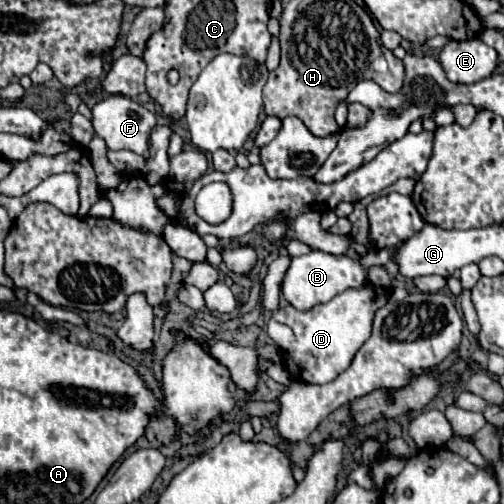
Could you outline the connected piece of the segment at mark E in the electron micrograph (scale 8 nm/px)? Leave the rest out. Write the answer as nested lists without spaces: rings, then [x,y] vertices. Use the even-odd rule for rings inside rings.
[[[478,37],[468,41],[448,41],[438,61],[452,83],[476,83],[492,75],[496,69],[496,51]]]

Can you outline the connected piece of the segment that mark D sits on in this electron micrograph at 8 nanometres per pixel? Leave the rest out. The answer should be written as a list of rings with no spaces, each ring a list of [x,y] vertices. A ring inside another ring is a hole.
[[[368,283],[362,289],[348,289],[336,295],[332,301],[312,307],[310,311],[298,311],[292,305],[276,309],[268,319],[266,329],[268,335],[278,343],[288,371],[303,371],[303,381],[322,385],[334,381],[334,377],[338,377],[338,373],[350,365],[354,353],[362,347],[366,337],[370,337],[374,313],[382,305],[386,305],[386,291]]]

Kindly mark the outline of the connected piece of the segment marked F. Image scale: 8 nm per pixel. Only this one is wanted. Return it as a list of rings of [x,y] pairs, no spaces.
[[[106,95],[102,101],[92,105],[92,125],[98,137],[106,141],[106,147],[112,151],[128,149],[138,155],[148,153],[150,149],[150,131],[156,127],[156,117],[152,111],[132,101],[126,95]]]

